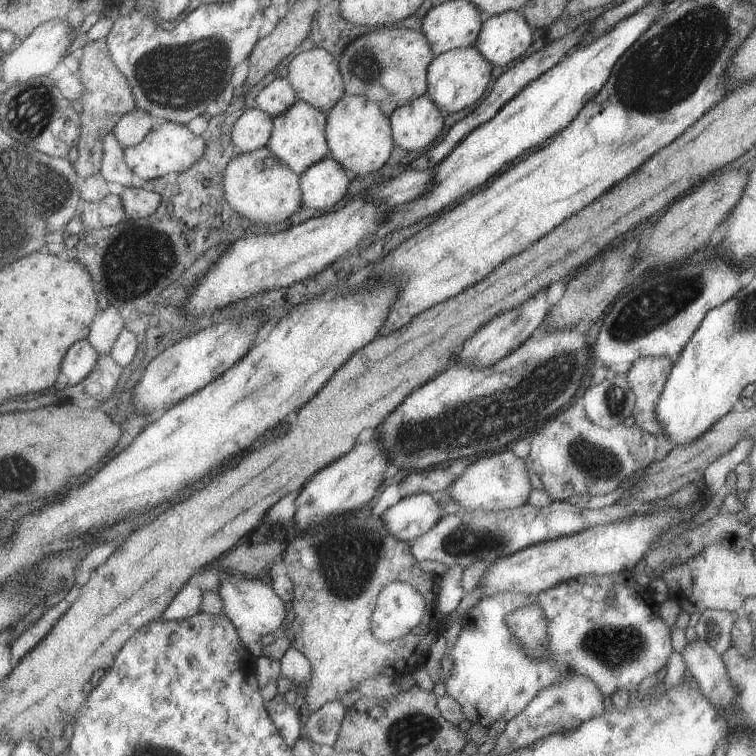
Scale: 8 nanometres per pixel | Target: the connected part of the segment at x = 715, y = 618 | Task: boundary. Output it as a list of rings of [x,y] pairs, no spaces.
[[[706,609],[700,612],[695,624],[697,640],[707,642],[717,654],[721,655],[730,646],[730,631],[737,614],[716,609]]]

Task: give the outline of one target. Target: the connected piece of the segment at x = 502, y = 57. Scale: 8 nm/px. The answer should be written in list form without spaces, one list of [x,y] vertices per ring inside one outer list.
[[[509,11],[485,17],[476,47],[497,66],[519,60],[531,46],[531,26],[523,14]]]

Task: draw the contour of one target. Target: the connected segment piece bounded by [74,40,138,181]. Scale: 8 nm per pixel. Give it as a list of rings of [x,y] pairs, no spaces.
[[[105,40],[84,41],[81,43],[84,55],[80,60],[79,76],[85,86],[85,95],[80,101],[82,105],[82,138],[79,146],[79,160],[74,164],[81,181],[101,172],[105,158],[103,139],[106,134],[114,132],[115,126],[121,122],[125,114],[138,107],[136,97],[127,79],[119,70],[111,55],[109,44]]]

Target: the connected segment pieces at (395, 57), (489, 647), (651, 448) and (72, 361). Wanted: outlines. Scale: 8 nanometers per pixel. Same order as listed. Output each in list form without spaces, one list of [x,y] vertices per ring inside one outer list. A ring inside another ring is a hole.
[[[383,26],[349,44],[339,58],[346,95],[365,96],[382,106],[390,117],[401,106],[427,95],[428,74],[436,55],[427,36],[403,26]]]
[[[585,574],[579,578],[571,578],[553,588],[539,592],[539,594],[522,594],[517,592],[497,592],[495,596],[485,596],[467,615],[463,617],[463,626],[455,644],[447,650],[447,656],[453,662],[453,668],[446,677],[447,695],[461,706],[462,711],[471,724],[493,726],[499,720],[511,721],[531,703],[535,694],[545,686],[561,678],[567,670],[575,670],[579,674],[589,676],[602,696],[610,696],[617,690],[631,690],[643,678],[653,677],[663,673],[671,648],[670,631],[667,624],[657,616],[657,603],[653,604],[649,596],[645,596],[630,574]],[[609,591],[613,602],[604,602],[609,598]],[[537,604],[543,610],[547,620],[547,636],[549,636],[549,658],[531,660],[529,654],[519,644],[519,638],[511,632],[507,624],[507,614]]]
[[[577,401],[535,431],[526,464],[530,474],[539,477],[551,501],[567,501],[574,495],[588,498],[613,491],[631,473],[647,469],[655,460],[657,439],[635,424],[629,428],[622,423],[609,429],[600,428],[590,422]]]
[[[81,340],[71,346],[62,365],[64,373],[70,381],[70,385],[77,385],[92,374],[99,362],[100,354],[89,343],[89,340]]]

